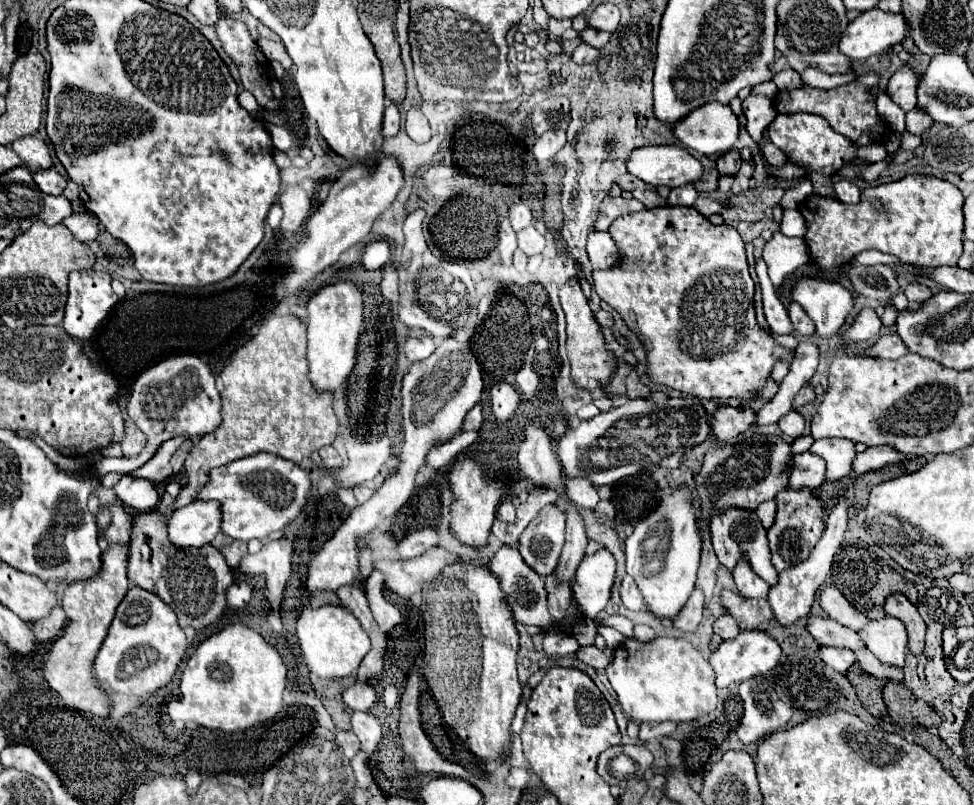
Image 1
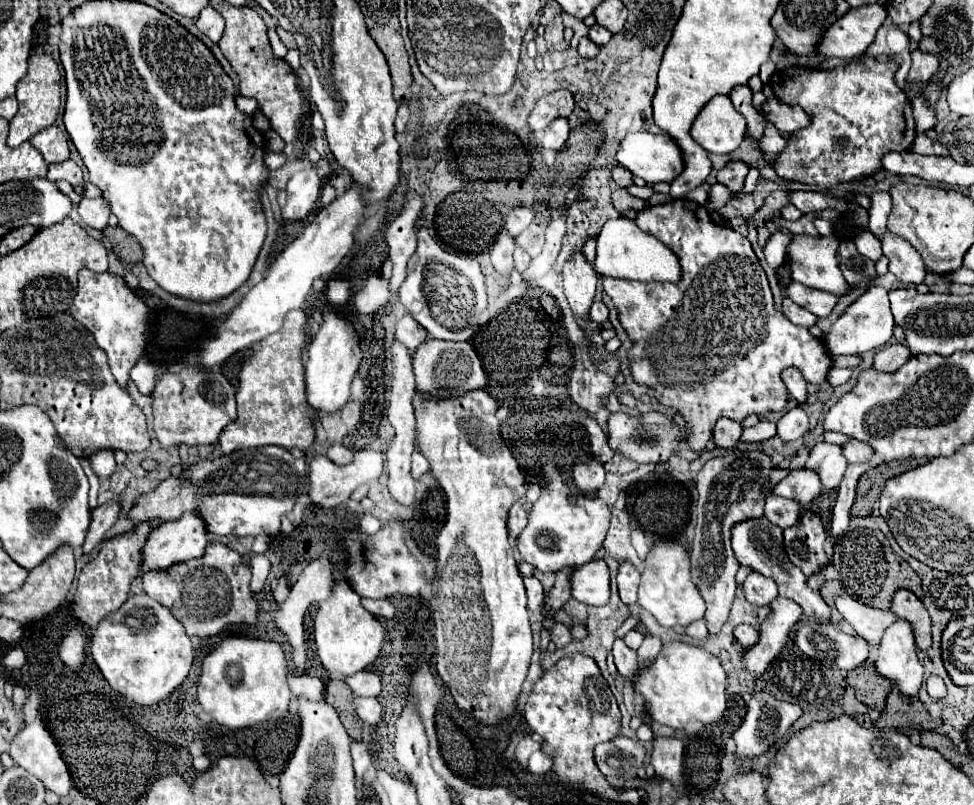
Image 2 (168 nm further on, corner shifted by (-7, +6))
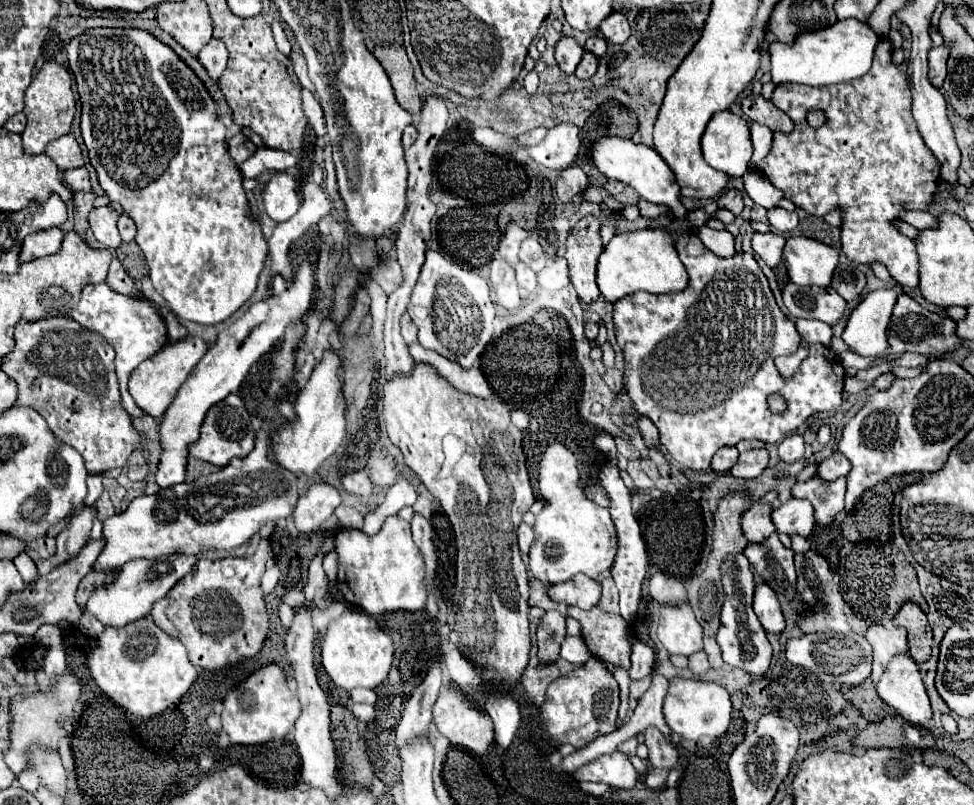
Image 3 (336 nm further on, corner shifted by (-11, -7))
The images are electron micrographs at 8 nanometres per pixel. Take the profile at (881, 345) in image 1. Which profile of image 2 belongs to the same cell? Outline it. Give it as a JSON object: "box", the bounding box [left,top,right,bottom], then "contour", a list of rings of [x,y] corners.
{"box":[873,342,911,372],"contour":[[[895,342],[895,344],[889,344],[885,348],[881,348],[877,354],[875,354],[875,362],[873,362],[873,368],[877,372],[895,372],[899,370],[907,360],[911,358],[911,352],[907,346]]]}

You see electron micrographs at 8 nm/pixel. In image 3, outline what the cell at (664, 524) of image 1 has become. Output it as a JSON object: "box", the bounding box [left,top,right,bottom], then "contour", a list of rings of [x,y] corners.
{"box":[659,603,703,655],"contour":[[[689,603],[681,607],[659,605],[659,641],[673,655],[691,655],[703,649],[703,631]]]}

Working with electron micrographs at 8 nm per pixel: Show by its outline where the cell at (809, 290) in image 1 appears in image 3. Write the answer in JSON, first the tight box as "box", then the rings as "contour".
{"box":[783,237,839,287],"contour":[[[789,237],[783,249],[783,261],[791,281],[799,287],[831,287],[839,255],[833,247],[821,241],[807,237]]]}

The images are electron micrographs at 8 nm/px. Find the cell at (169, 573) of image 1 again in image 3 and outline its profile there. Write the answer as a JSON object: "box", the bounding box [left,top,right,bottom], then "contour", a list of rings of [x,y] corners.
{"box":[153,539,271,669],"contour":[[[261,539],[251,557],[225,557],[219,561],[199,559],[199,565],[185,575],[165,599],[159,599],[153,609],[153,621],[169,635],[177,637],[189,651],[193,665],[203,669],[221,669],[243,657],[255,657],[269,631],[263,591],[259,587],[265,573],[265,561],[271,557],[271,545]]]}

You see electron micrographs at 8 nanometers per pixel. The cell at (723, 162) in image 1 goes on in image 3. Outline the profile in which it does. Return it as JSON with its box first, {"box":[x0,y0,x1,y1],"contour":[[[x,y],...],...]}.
{"box":[717,189,743,215],"contour":[[[727,189],[719,199],[717,199],[719,209],[729,209],[733,215],[739,215],[743,211],[743,195],[737,189]]]}

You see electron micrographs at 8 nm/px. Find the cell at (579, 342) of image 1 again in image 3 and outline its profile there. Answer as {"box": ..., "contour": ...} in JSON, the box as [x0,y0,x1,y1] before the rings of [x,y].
{"box":[565,217,603,303],"contour":[[[585,217],[573,227],[571,237],[565,241],[569,279],[583,303],[593,303],[599,297],[599,287],[595,281],[597,257],[603,251],[603,245],[599,241],[599,227],[601,225],[595,217]]]}

